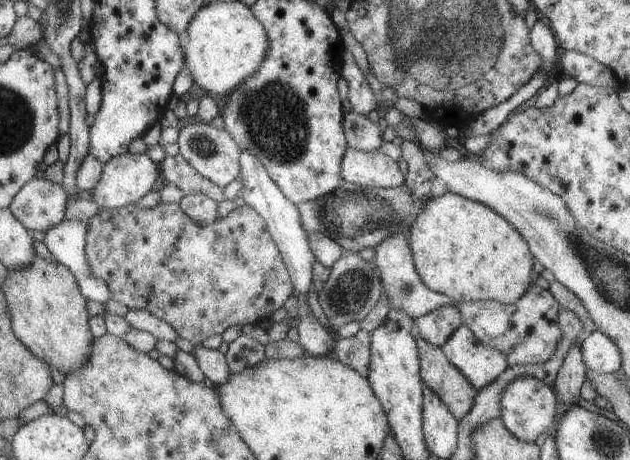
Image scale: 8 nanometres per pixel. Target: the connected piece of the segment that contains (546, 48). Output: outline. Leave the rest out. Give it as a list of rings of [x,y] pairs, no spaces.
[[[538,17],[533,27],[528,31],[531,48],[536,52],[537,56],[541,57],[540,69],[552,73],[551,77],[556,76],[555,51],[557,43],[555,43],[554,34],[541,17]]]

